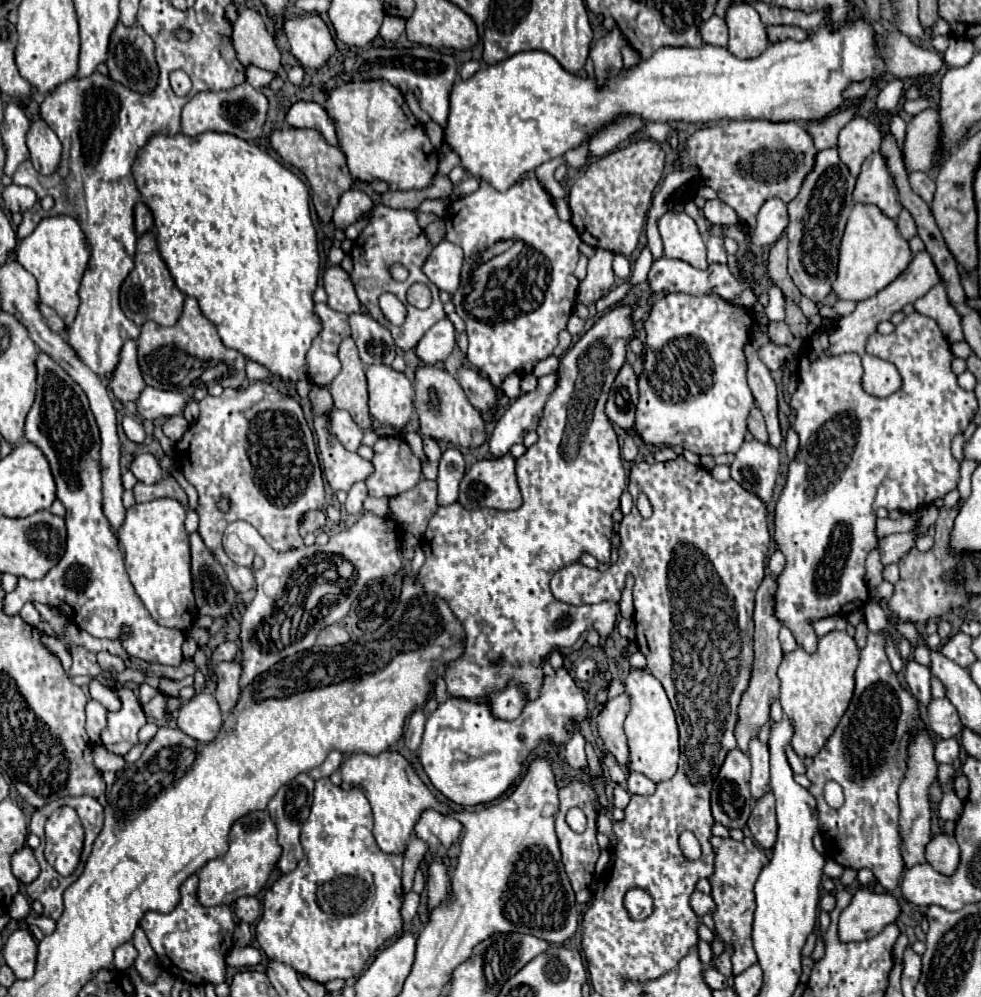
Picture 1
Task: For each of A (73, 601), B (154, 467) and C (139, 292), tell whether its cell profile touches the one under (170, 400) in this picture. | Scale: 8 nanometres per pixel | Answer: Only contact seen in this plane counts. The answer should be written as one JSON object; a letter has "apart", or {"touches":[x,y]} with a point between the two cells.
{"A":"apart","B":"apart","C":"apart"}

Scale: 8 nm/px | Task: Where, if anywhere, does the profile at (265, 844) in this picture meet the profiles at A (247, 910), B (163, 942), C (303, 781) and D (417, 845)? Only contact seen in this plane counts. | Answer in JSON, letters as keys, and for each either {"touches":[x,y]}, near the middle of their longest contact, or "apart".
{"A":{"touches":[244,895]},"B":{"touches":[202,903]},"C":{"touches":[276,836]},"D":"apart"}

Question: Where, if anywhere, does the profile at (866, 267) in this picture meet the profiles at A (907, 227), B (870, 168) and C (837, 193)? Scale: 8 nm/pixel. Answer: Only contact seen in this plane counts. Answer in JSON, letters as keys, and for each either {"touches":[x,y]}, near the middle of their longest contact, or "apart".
{"A":{"touches":[899,232]},"B":{"touches":[878,208]},"C":{"touches":[839,248]}}

